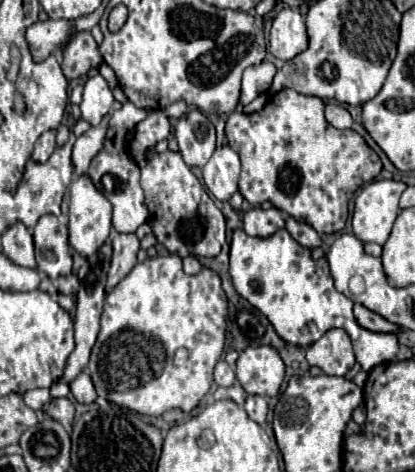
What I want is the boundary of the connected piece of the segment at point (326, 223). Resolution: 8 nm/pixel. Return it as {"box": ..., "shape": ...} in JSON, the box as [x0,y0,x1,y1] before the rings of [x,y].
{"box":[226,89,382,235],"shape":[[[294,89],[276,93],[262,111],[250,115],[230,113],[226,137],[242,161],[238,183],[242,197],[252,207],[270,201],[296,221],[314,227],[320,235],[342,231],[350,197],[382,169],[376,151],[354,129],[340,131],[324,119],[322,99],[300,95]]]}

